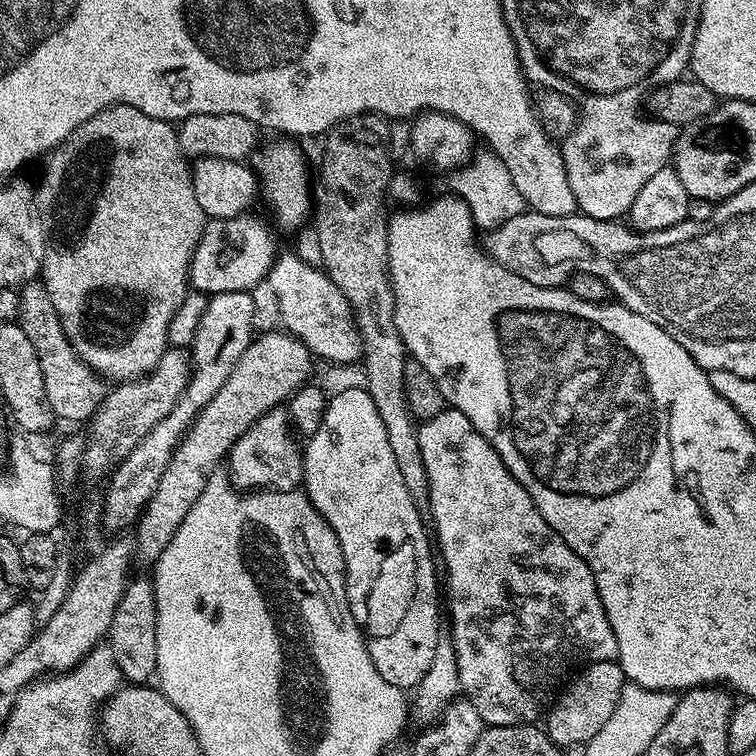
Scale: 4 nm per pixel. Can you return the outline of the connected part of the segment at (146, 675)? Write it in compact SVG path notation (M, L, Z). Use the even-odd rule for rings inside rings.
M129 579L122 598L118 602L118 610L114 610L114 622L110 622L110 630L106 637L107 647L114 654L114 662L118 662L121 677L129 685L144 686L148 679L156 676L158 662L158 634L156 633L156 585L151 579Z

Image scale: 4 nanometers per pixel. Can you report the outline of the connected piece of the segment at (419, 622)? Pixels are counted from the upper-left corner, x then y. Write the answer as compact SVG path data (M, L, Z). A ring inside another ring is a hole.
M359 387L344 388L336 397L333 395L328 401L324 411L324 420L318 426L318 430L313 436L307 437L306 447L303 449L304 479L302 488L308 501L320 511L322 518L332 527L338 538L340 549L344 555L344 585L350 602L350 610L356 621L362 626L366 626L368 653L378 670L378 674L382 674L382 678L386 678L386 682L390 682L390 686L412 690L422 682L422 674L426 674L426 670L430 670L430 661L434 658L434 646L438 646L438 634L442 630L442 624L440 624L442 596L440 604L440 596L436 593L436 566L438 570L438 564L434 559L434 548L430 543L429 533L428 536L424 533L424 524L420 521L423 520L422 513L416 509L409 492L406 491L406 482L402 482L402 474L398 471L398 461L390 450L390 441L386 439L386 426L382 426L382 417L374 406L374 398L370 398L367 387Z

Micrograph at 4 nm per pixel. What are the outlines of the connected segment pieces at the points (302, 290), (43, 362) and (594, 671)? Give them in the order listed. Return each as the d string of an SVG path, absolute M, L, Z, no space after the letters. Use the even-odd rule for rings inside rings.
M281 251L276 259L272 261L272 268L268 271L266 285L272 291L272 296L276 299L276 308L280 311L280 320L285 329L297 340L301 340L308 347L313 357L329 360L332 364L352 364L361 359L364 354L364 343L362 334L358 330L355 318L352 317L352 307L350 302L346 302L346 294L334 286L334 282L328 277L328 273L319 267L307 264L295 251Z
M33 282L23 285L19 289L19 293L18 322L22 326L22 330L26 330L26 338L30 338L30 342L34 342L34 351L38 354L39 365L42 366L42 378L46 382L46 398L50 398L50 406L54 410L57 421L90 421L110 391L105 377L86 362L82 362L80 355L70 346L70 342L62 330L62 322L54 310L54 302L50 302L43 283Z
M616 660L590 664L577 671L563 685L564 693L557 698L556 705L547 709L546 731L549 738L565 750L575 744L587 744L590 738L594 738L594 734L598 734L598 730L602 730L602 726L606 726L610 714L614 714L614 706L618 706L618 698L625 683L624 671Z

